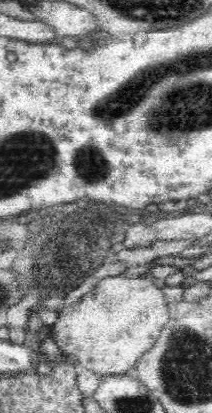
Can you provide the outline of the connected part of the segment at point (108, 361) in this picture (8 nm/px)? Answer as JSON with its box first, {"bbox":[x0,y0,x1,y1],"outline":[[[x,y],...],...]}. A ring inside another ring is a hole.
{"bbox":[49,274,169,380],"outline":[[[122,274],[109,276],[99,280],[95,288],[84,294],[78,302],[62,307],[57,312],[56,322],[49,329],[64,361],[74,365],[79,372],[94,372],[99,380],[106,377],[129,376],[131,370],[140,362],[140,358],[156,344],[160,331],[169,321],[168,305],[162,289],[156,287],[151,278]]]}

